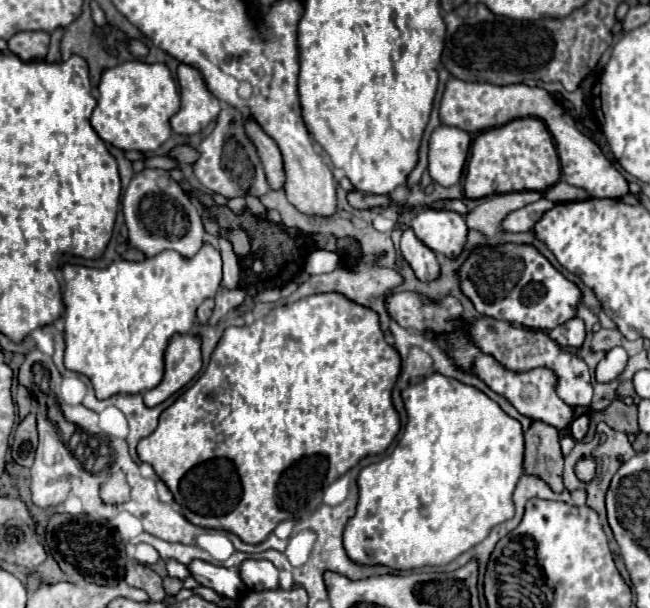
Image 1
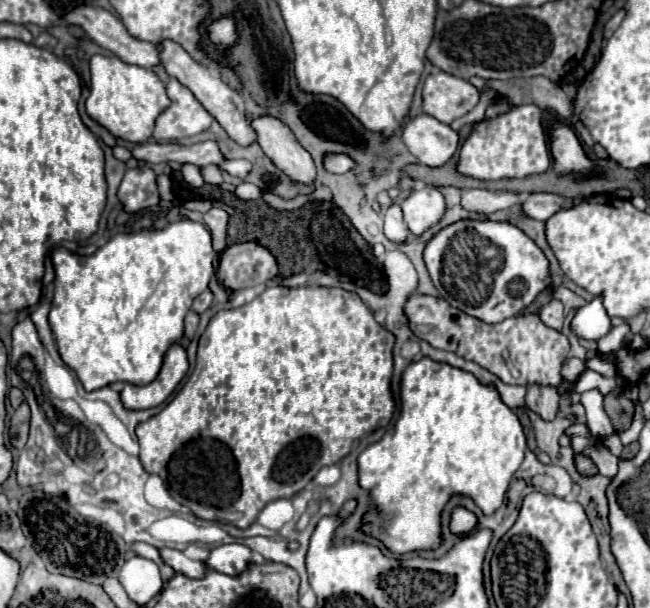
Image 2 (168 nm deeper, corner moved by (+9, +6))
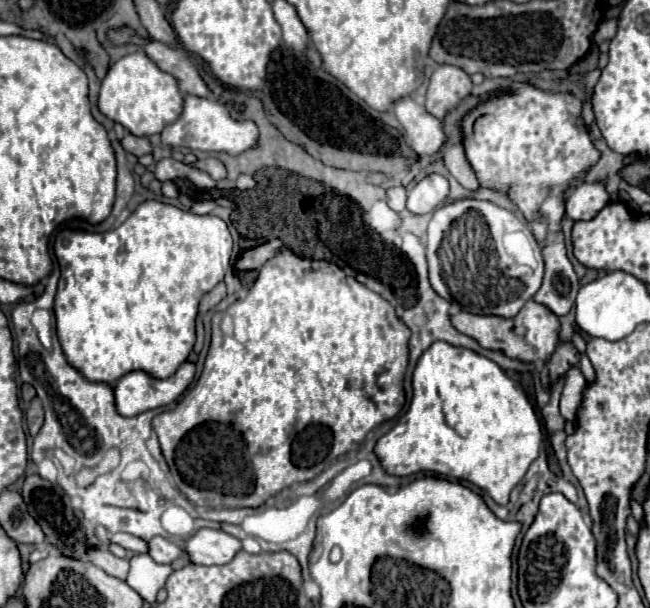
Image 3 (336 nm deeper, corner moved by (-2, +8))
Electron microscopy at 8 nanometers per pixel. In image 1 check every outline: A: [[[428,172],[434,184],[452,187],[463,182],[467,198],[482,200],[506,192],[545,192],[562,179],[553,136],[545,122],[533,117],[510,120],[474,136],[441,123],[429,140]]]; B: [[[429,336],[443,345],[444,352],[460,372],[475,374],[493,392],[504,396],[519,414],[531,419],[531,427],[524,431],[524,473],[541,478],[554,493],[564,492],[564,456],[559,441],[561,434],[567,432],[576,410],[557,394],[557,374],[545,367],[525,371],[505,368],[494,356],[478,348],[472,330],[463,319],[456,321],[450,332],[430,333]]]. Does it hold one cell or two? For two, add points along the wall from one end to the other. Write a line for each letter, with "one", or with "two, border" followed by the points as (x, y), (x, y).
A: two, border (473, 136), (468, 149), (468, 158), (462, 177), (463, 181)
B: two, border (532, 422), (544, 422), (552, 426), (560, 434)

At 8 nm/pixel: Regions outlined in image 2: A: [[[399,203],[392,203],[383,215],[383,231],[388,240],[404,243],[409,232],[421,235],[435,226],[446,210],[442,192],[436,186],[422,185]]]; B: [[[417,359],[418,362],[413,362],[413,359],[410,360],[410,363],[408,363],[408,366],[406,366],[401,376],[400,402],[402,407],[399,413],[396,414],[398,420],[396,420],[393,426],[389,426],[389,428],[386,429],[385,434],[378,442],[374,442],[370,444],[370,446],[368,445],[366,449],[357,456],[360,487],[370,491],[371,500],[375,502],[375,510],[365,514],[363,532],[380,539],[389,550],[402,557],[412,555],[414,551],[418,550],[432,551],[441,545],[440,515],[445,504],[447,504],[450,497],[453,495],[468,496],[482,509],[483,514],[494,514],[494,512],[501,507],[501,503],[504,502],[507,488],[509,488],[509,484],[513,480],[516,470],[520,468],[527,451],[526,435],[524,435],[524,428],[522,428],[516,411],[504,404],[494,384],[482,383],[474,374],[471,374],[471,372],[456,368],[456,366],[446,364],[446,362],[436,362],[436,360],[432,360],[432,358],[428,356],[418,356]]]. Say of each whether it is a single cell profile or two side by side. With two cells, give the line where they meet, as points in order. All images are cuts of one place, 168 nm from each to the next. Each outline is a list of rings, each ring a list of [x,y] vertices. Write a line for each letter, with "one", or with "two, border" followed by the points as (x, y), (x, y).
A: two, border (400, 202), (403, 222), (409, 231)
B: one

